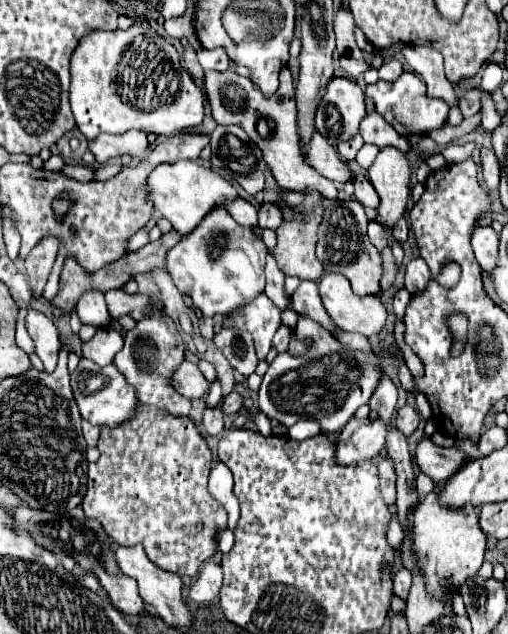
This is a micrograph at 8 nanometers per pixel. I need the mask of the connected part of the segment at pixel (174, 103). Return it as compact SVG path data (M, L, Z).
M134 24L128 30L92 30L70 60L70 106L78 130L94 140L98 134L128 130L172 136L204 118L204 96L182 66L174 44L156 30Z

